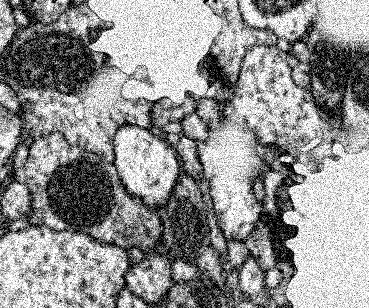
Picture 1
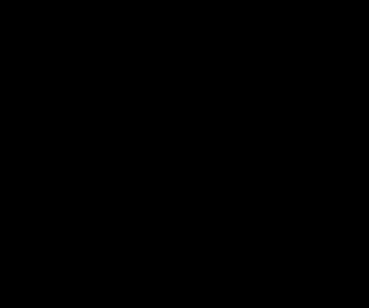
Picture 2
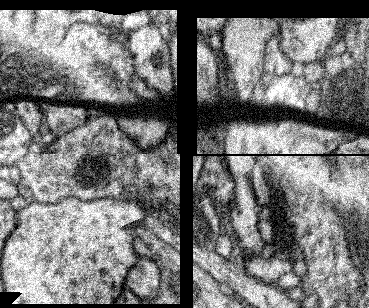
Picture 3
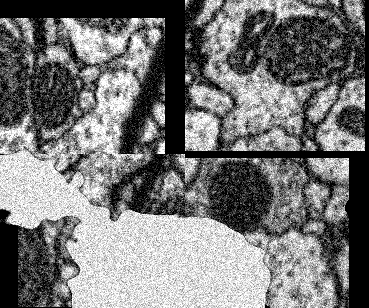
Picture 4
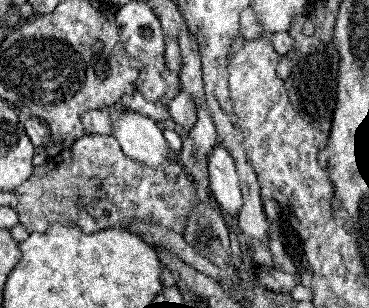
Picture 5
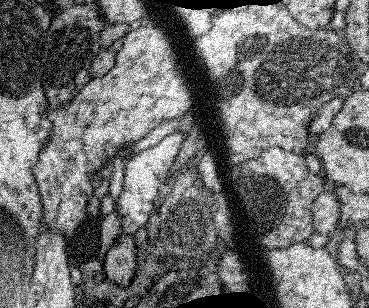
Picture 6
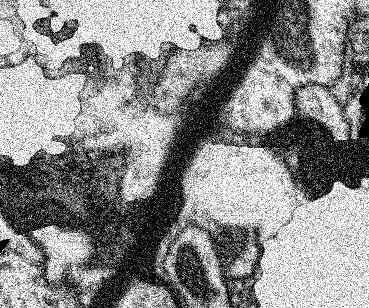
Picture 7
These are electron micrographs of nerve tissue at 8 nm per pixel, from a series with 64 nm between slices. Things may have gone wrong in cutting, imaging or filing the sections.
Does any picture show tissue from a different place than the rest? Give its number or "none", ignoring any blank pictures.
7

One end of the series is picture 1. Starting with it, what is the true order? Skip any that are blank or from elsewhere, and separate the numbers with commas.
1, 6, 4, 3, 5

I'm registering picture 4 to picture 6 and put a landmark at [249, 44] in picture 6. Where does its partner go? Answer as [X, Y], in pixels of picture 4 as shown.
[257, 21]

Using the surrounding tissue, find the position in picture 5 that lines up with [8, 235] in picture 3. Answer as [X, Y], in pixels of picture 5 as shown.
[9, 268]

